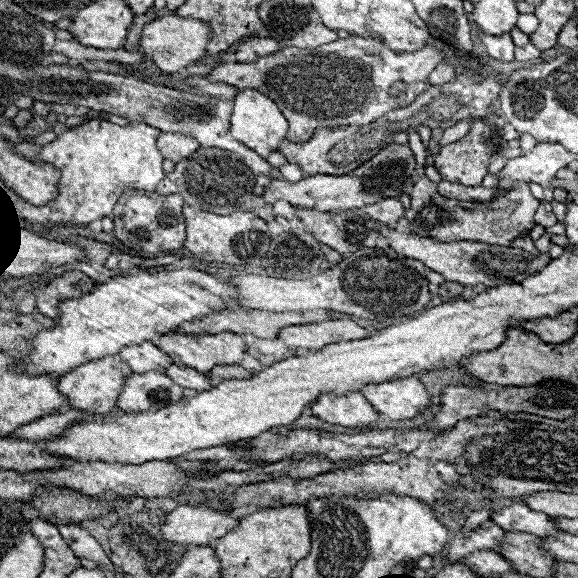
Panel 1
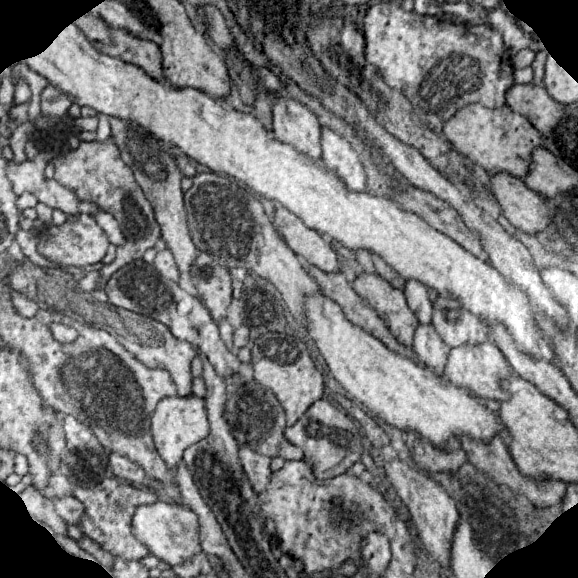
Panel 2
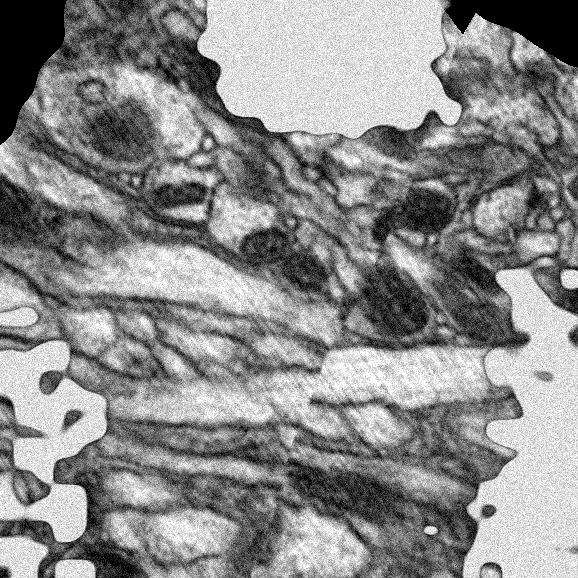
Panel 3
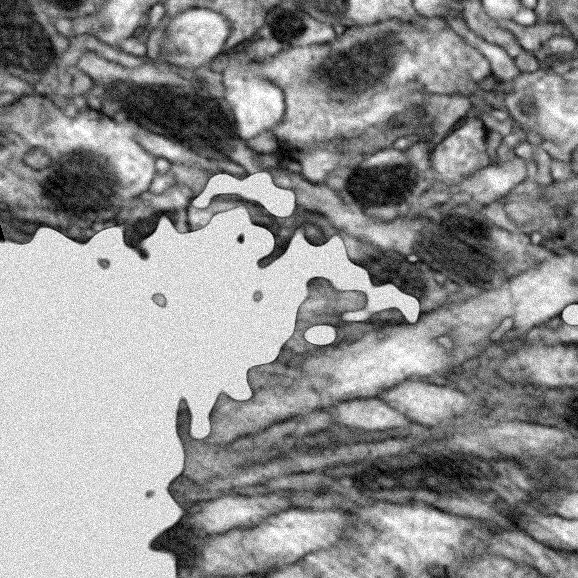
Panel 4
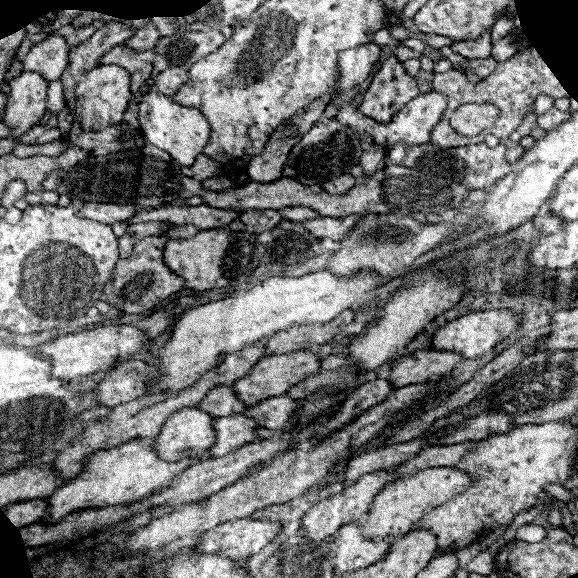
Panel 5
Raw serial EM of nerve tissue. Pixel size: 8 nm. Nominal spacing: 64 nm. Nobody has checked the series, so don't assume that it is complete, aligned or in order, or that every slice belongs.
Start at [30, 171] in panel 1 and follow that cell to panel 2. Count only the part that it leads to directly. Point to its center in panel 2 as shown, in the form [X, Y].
[376, 553]

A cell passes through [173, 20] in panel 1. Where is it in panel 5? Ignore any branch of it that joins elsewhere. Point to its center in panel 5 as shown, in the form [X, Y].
[104, 94]

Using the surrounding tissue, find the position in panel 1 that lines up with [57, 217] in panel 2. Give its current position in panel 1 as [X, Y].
[494, 158]

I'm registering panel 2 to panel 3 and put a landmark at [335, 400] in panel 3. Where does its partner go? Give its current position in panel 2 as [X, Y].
[315, 161]

